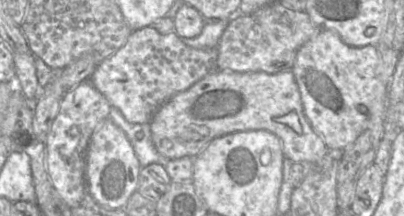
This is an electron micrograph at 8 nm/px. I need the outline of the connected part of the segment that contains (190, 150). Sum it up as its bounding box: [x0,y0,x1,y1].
[149,70,330,163]

